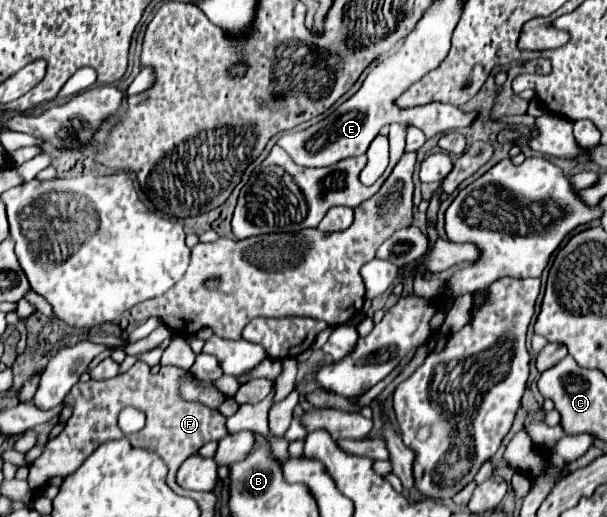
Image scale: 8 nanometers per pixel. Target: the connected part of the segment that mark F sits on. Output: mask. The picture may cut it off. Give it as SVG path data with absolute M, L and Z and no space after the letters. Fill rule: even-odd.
M136 361L130 371L114 379L108 379L108 381L90 379L88 383L82 383L82 381L76 383L64 401L64 405L74 407L72 417L66 421L64 431L46 445L44 453L30 467L28 485L32 495L40 493L40 489L44 489L52 477L66 477L74 473L86 461L86 457L90 457L90 453L98 449L98 445L106 441L122 439L124 435L118 429L116 419L120 409L124 407L136 407L146 413L146 427L128 437L130 445L142 447L160 455L162 461L168 465L170 477L174 477L178 467L190 455L198 453L198 449L204 443L220 441L222 437L226 437L228 431L226 431L224 415L208 409L202 403L186 403L180 399L178 383L184 373L186 371L180 367L162 367L156 375L152 375L146 363Z

